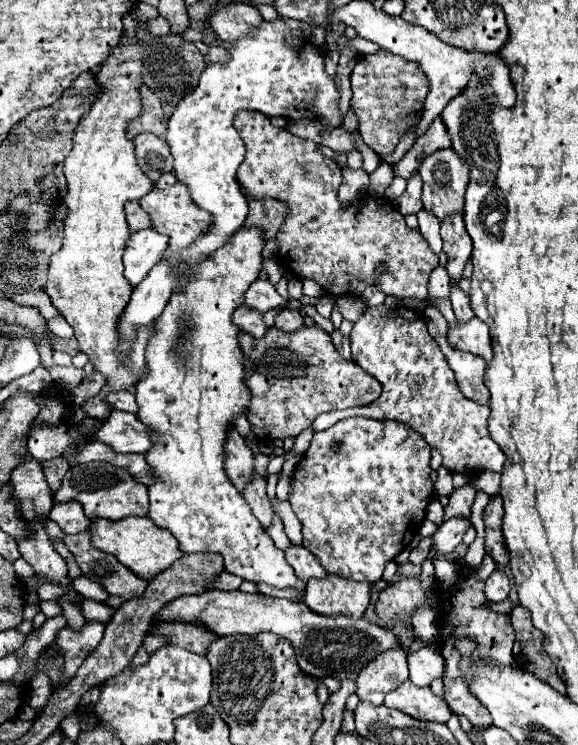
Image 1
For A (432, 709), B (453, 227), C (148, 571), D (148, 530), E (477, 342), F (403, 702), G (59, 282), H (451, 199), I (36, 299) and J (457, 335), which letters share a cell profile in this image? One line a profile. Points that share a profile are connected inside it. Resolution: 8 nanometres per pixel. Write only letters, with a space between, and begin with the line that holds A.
A F
B
C D
E J
G
H
I

